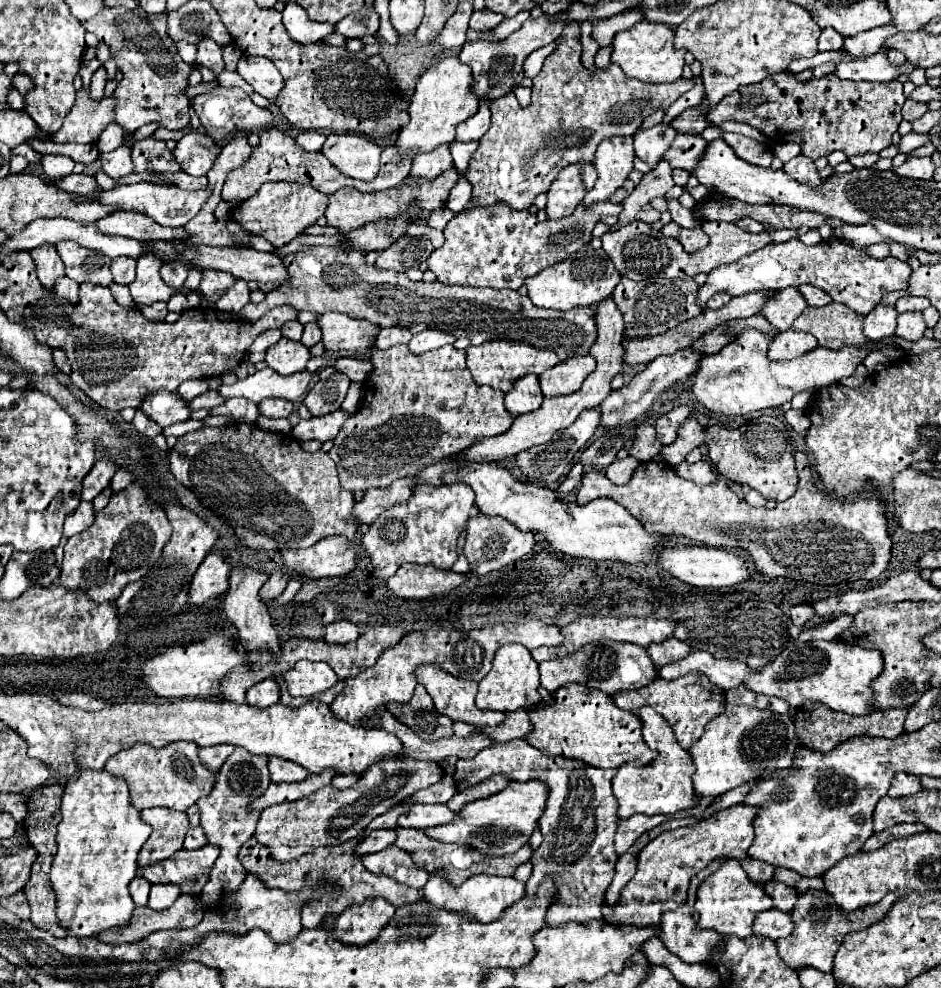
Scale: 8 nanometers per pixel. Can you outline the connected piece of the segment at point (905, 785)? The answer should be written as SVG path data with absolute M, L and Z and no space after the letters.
M900 773L900 775L894 777L888 795L890 795L890 797L904 797L904 795L914 795L914 793L918 793L920 789L922 789L922 787L920 787L920 781L918 781L916 775Z

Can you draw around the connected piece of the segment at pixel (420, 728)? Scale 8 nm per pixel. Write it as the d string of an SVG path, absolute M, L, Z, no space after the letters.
M424 685L416 687L414 697L404 703L404 707L394 703L388 705L388 711L422 739L440 739L452 735L452 719L434 711L434 703Z

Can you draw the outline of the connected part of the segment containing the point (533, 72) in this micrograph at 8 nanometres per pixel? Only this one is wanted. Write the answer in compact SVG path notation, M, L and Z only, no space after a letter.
M554 43L548 45L548 47L536 49L534 53L530 53L530 55L526 57L526 61L524 61L524 77L534 79L534 77L540 73L542 63L544 63L544 59L548 57L548 53L552 53L552 49L554 49Z

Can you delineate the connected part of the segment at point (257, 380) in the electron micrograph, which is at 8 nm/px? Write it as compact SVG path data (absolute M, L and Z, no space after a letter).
M266 367L262 371L248 375L246 379L238 379L234 385L220 385L218 393L226 401L234 397L244 397L256 405L268 397L282 397L288 401L296 401L302 393L306 393L310 379L312 375L308 371L298 371L282 377L270 367Z

